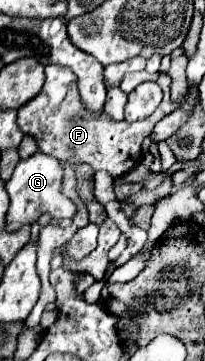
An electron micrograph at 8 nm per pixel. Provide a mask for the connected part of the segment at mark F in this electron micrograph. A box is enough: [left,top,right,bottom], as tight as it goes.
[18,65,186,327]

